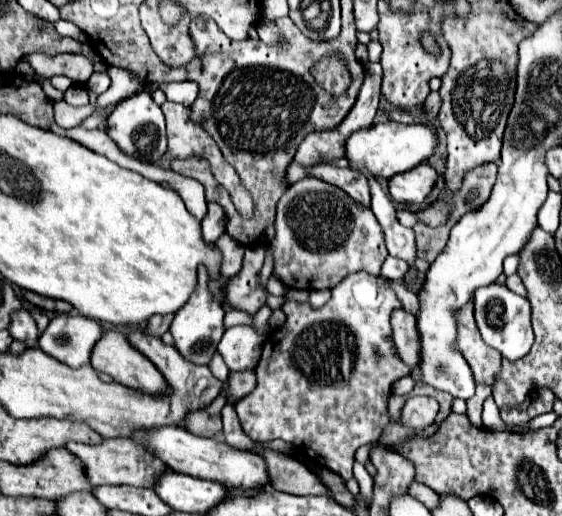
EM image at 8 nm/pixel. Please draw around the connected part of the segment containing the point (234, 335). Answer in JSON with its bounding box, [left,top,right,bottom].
[218,326,264,372]

